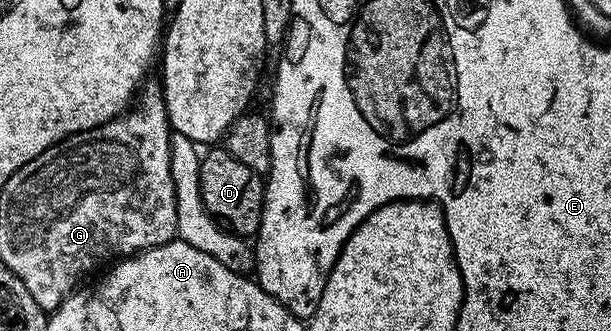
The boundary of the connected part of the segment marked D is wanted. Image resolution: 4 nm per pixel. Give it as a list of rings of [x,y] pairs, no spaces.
[[[210,149],[198,160],[200,173],[200,197],[204,201],[204,209],[225,230],[233,231],[235,235],[254,237],[258,234],[262,202],[264,201],[263,176],[252,173],[248,165],[244,165],[236,157],[232,157],[225,149]]]

